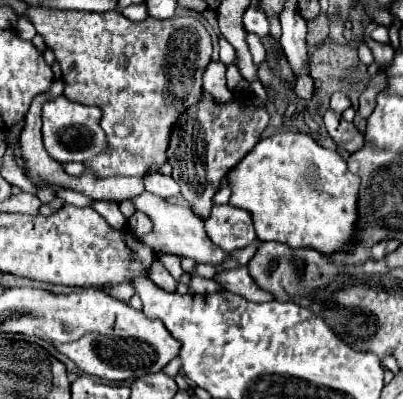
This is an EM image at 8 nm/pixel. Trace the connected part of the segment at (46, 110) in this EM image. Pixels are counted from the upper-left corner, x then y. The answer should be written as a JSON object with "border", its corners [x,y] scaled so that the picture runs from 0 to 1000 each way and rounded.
{"border":[[[159,238],[124,248],[104,263],[104,343],[109,343],[109,368],[129,398],[144,409],[164,404],[213,404],[233,388],[248,388],[263,373],[263,348],[258,328],[243,308],[248,273],[243,268],[218,268],[203,258],[184,258],[164,248]]]}

